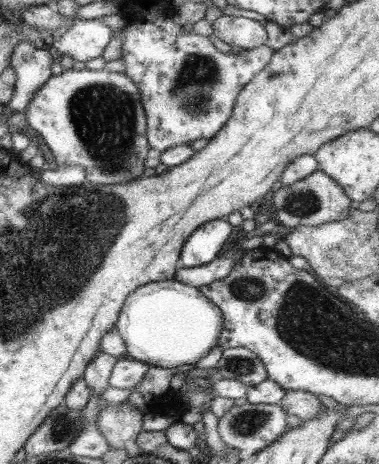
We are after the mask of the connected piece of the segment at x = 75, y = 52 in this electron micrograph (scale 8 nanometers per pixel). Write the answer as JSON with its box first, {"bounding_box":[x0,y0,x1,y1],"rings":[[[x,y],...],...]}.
{"bounding_box":[48,18,113,62],"rings":[[[102,18],[74,20],[72,27],[56,41],[48,41],[62,54],[72,56],[78,62],[88,62],[102,55],[113,38],[111,30]]]}

